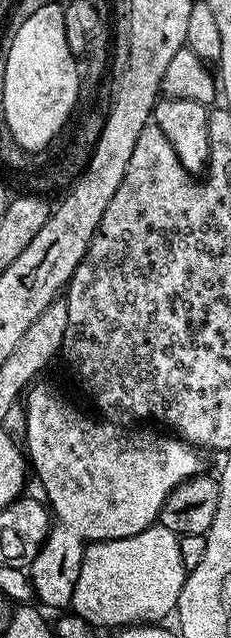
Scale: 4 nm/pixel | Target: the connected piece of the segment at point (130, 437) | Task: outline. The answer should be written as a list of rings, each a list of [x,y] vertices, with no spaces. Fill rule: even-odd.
[[[35,387],[27,392],[23,400],[23,442],[26,444],[31,470],[40,478],[40,483],[48,494],[46,503],[54,522],[51,524],[48,538],[44,540],[30,565],[32,593],[48,607],[67,608],[72,602],[74,585],[78,581],[86,541],[103,543],[106,539],[134,537],[153,526],[160,518],[160,510],[169,493],[183,479],[201,474],[201,452],[171,433],[159,435],[156,431],[147,431],[144,428],[147,426],[144,425],[123,427],[120,421],[113,421],[108,417],[91,419],[90,416],[83,415],[78,408],[71,407],[62,396],[55,395],[50,388]]]

